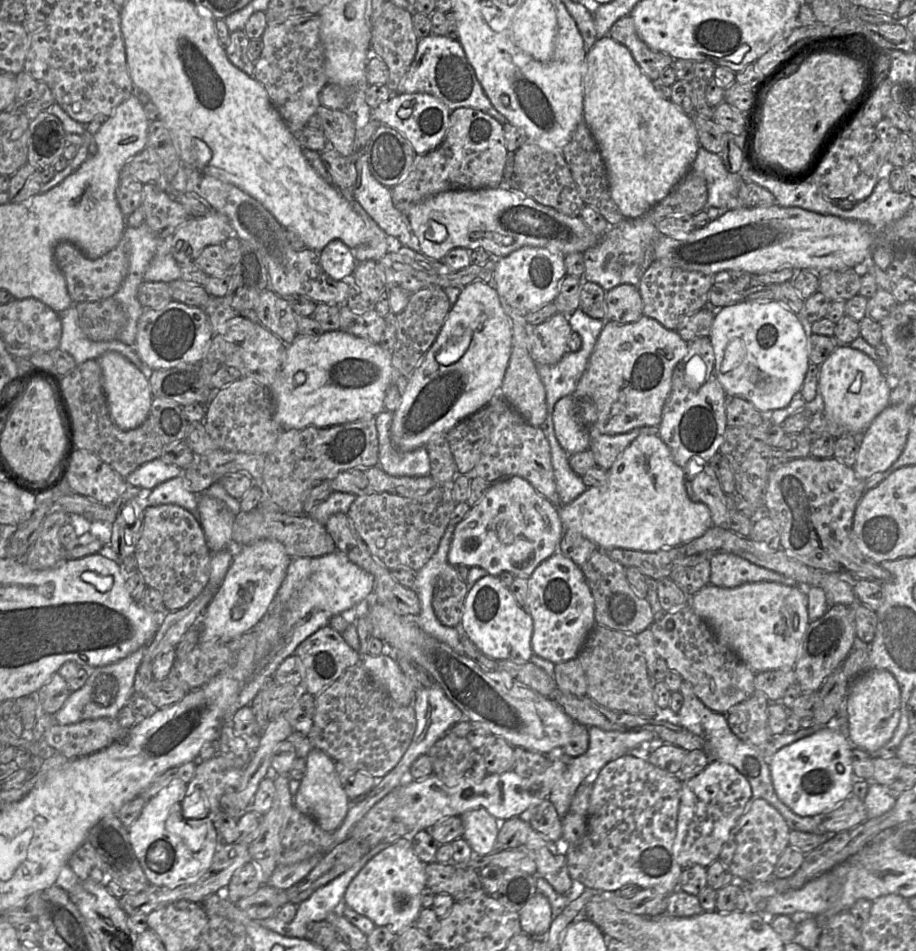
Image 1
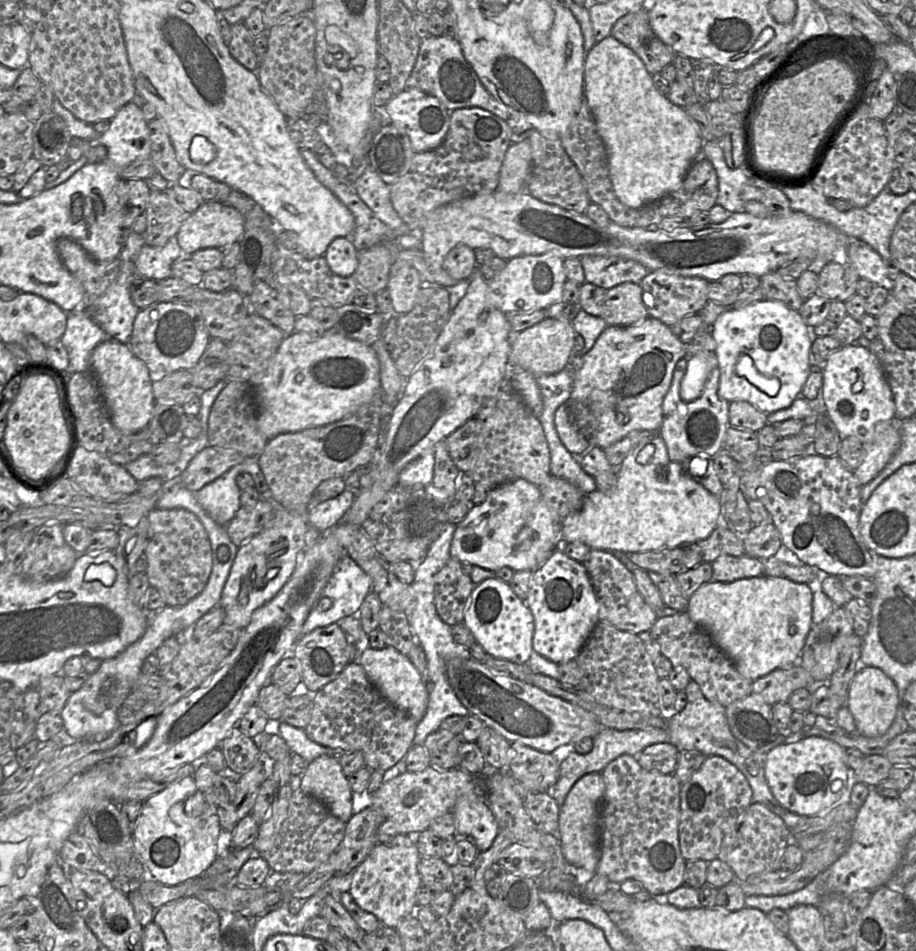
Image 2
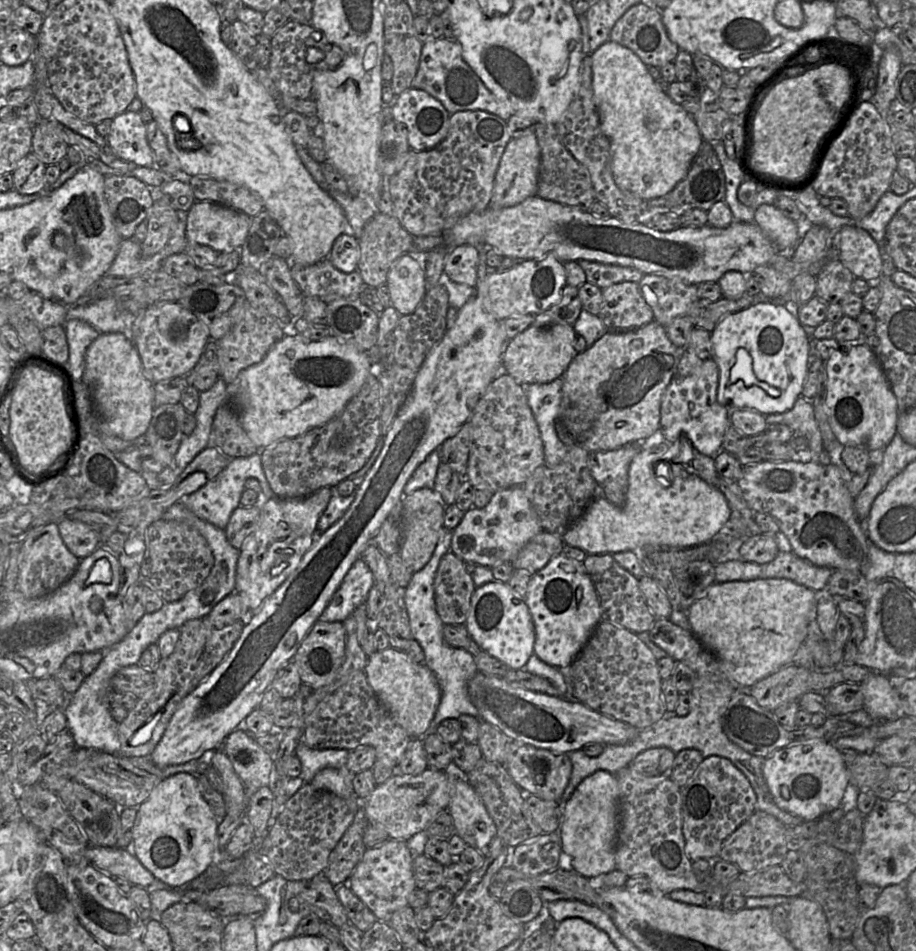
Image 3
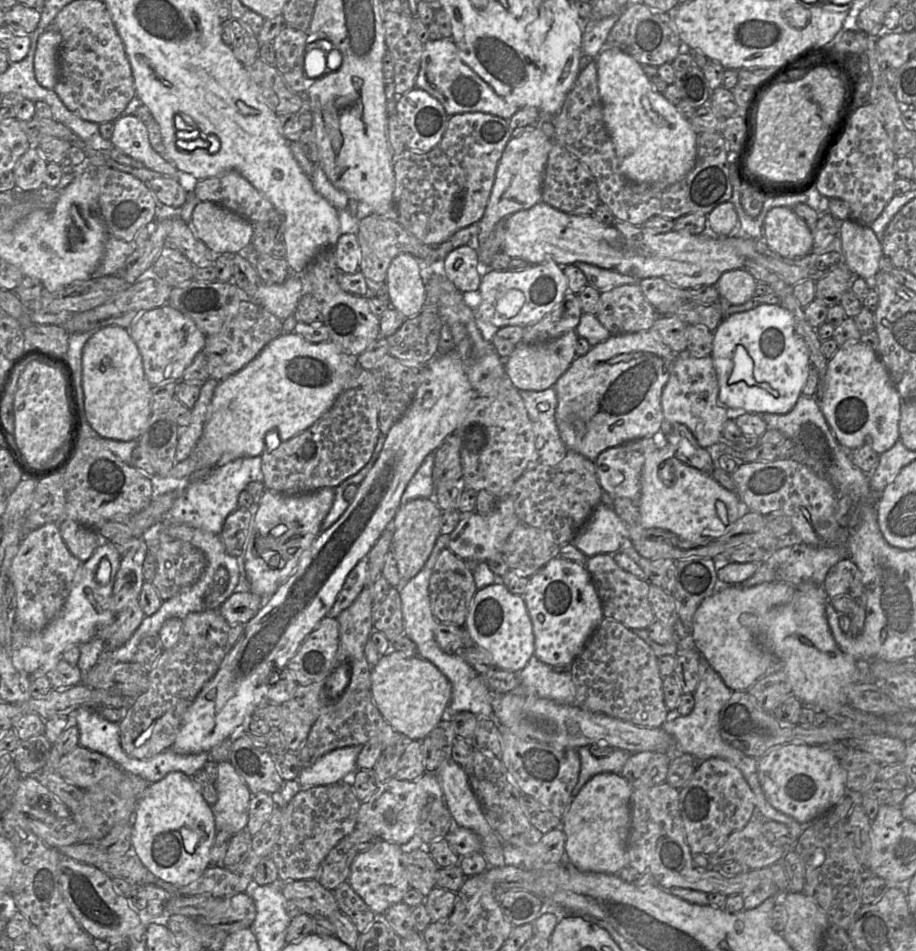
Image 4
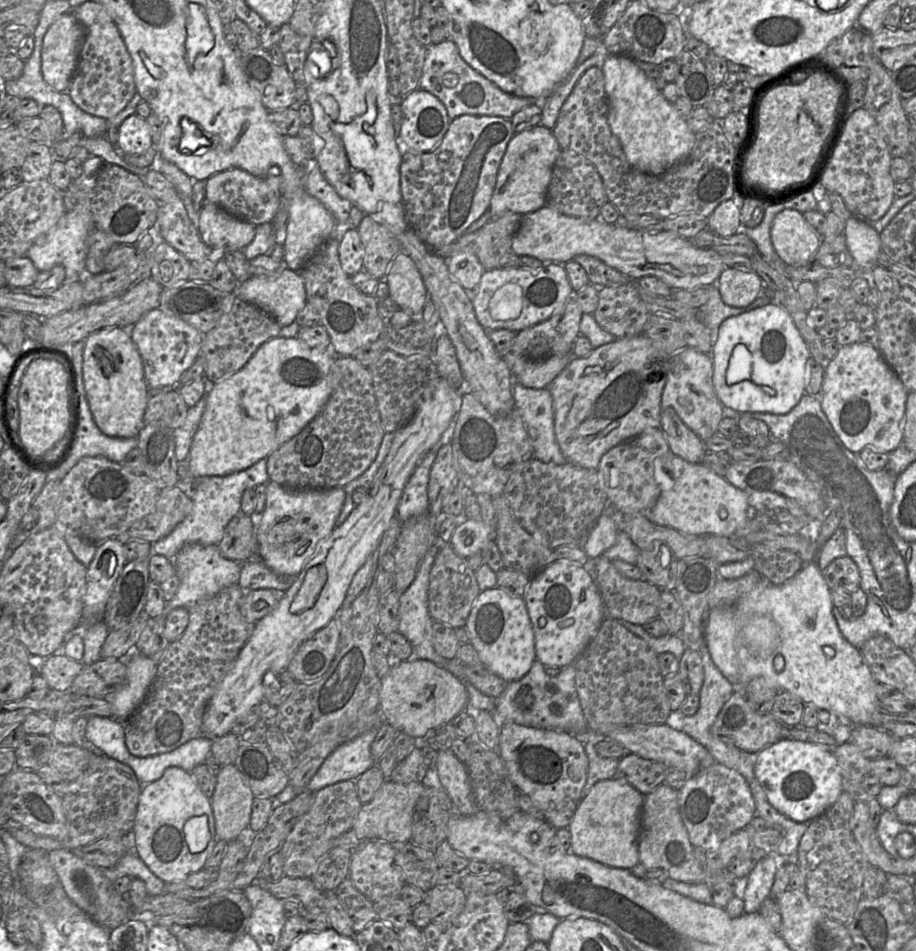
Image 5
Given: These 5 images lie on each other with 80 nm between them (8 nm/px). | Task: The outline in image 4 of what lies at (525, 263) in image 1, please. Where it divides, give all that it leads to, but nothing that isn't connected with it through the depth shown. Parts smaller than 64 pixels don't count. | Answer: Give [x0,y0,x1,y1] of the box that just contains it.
[476,262,568,328]

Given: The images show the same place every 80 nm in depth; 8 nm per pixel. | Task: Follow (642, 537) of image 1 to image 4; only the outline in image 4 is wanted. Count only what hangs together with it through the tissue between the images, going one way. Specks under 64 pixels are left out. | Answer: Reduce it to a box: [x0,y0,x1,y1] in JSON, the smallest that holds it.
[572,443,748,557]

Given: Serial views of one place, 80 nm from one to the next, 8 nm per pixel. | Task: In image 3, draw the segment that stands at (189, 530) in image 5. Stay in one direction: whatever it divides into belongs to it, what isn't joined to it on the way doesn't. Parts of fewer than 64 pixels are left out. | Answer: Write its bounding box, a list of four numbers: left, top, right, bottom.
[178,451,275,529]

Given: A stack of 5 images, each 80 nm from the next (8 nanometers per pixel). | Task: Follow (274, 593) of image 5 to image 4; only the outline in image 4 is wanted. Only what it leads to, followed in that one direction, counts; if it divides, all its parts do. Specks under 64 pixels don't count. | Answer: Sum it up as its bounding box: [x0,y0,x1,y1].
[218,591,263,625]

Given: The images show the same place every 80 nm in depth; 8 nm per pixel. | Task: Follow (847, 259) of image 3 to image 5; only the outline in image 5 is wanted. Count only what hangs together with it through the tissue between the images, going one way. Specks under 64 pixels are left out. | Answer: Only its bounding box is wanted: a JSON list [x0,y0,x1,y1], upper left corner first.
[844,216,882,268]

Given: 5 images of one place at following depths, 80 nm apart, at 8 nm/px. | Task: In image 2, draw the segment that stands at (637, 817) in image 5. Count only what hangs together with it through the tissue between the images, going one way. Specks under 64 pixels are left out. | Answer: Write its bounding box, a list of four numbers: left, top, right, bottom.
[557,772,605,872]

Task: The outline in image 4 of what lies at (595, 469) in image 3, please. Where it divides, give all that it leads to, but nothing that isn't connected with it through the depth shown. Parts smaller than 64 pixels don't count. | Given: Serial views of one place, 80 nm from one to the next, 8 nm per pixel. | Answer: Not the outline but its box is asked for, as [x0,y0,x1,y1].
[593,437,657,502]

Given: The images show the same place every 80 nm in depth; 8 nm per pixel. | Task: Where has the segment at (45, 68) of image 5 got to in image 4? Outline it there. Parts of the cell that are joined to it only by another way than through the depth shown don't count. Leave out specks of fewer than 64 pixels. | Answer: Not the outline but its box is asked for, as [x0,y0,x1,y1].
[34,29,62,89]

